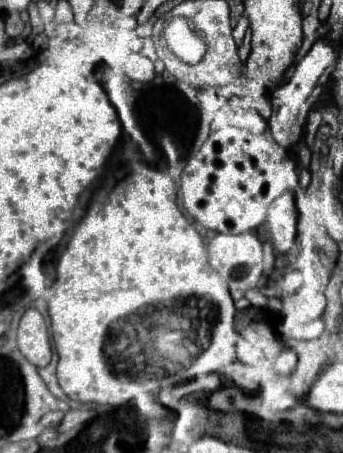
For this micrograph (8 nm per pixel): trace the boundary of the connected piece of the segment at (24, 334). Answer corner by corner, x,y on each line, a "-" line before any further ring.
28,308
20,320
18,350
36,368
44,368
50,364
52,358
50,334
42,314
36,308

